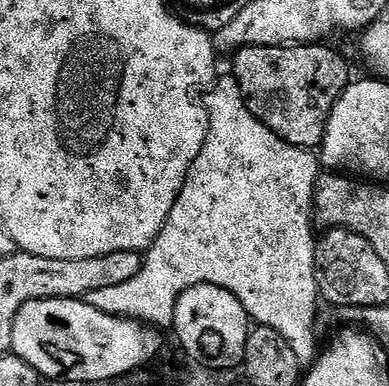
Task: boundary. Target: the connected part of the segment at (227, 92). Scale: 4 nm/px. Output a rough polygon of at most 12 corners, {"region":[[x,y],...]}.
{"region":[[236,77],[144,265],[86,297],[172,328],[221,284],[316,363],[315,151]]}

